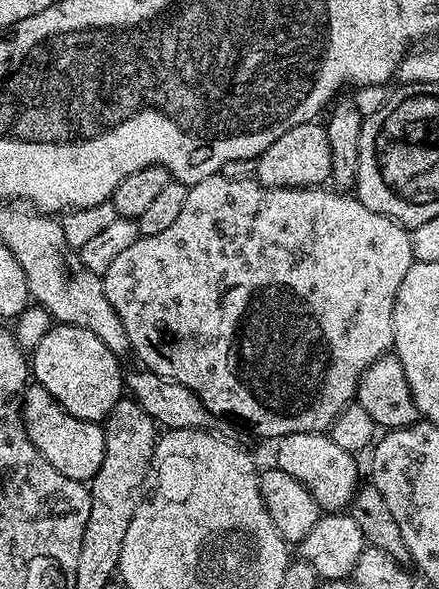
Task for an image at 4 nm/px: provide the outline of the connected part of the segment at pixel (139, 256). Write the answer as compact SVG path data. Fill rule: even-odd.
M225 172L214 173L208 179L200 179L200 183L189 186L188 199L184 199L184 207L180 210L180 215L166 230L159 231L156 235L138 237L136 243L132 243L132 247L124 247L124 251L120 251L120 255L116 255L116 260L109 265L108 271L101 274L104 295L108 295L108 303L112 303L112 307L116 307L116 315L120 315L120 323L124 323L124 331L128 331L128 339L130 340L130 348L133 356L138 356L142 360L139 362L145 368L151 369L156 375L166 377L170 381L175 381L184 387L188 387L188 391L192 391L203 401L204 407L207 408L207 411L215 419L227 417L230 421L239 421L240 424L247 425L256 436L271 437L271 439L287 437L293 433L321 433L329 430L330 425L340 415L340 411L344 411L346 406L355 400L363 371L372 363L376 363L376 359L380 359L386 353L391 352L394 344L392 315L394 314L396 295L400 291L400 283L404 283L404 275L408 275L408 271L414 266L415 262L412 243L410 242L411 234L408 232L407 226L399 225L392 218L380 215L376 211L368 211L368 207L364 207L364 203L360 203L357 196L347 195L345 192L335 191L330 187L285 189L284 187L261 185L257 179L250 178L249 181L246 177L226 176L227 174Z

